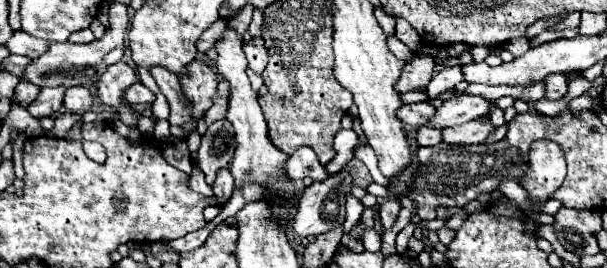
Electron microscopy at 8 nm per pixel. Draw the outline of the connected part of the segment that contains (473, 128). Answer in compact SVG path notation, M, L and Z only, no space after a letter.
M477 118L461 126L451 126L441 130L441 138L447 144L469 146L469 144L483 144L485 138L493 132L493 124L487 118Z

